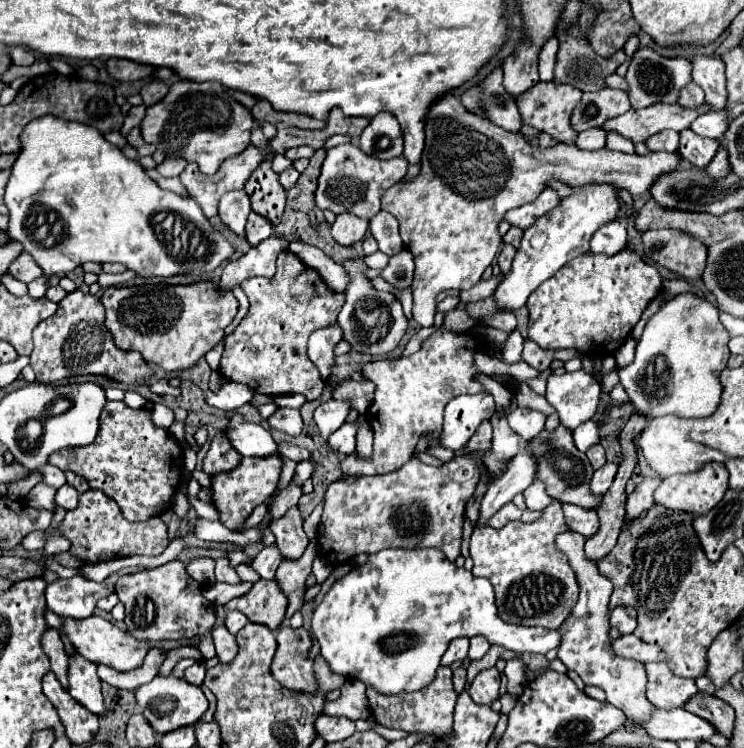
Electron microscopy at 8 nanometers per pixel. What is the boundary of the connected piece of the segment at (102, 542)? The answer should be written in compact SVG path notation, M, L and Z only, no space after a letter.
M89 489L79 497L79 505L73 511L67 511L65 521L61 525L65 537L71 541L71 553L77 555L85 563L101 563L125 555L161 555L167 545L167 525L161 517L151 517L149 521L131 523L123 517L121 509L113 499L109 499L101 491Z

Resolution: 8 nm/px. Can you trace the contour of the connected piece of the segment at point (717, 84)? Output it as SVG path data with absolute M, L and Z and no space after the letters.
M695 57L693 61L693 81L701 85L705 91L705 101L711 105L711 111L723 109L727 101L727 89L725 89L725 63L709 57Z

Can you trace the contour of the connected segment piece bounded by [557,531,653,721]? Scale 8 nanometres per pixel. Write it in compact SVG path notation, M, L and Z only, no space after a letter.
M567 531L557 537L557 547L567 553L571 567L577 573L579 581L579 601L573 607L571 615L563 621L561 625L561 645L557 649L557 657L567 665L567 669L575 671L585 685L595 685L601 687L607 695L607 701L615 707L619 707L629 719L635 721L645 721L651 715L653 705L645 697L645 685L647 685L647 673L643 663L633 661L633 659L623 659L613 653L611 647L611 623L609 623L609 597L613 591L613 585L609 579L599 575L597 565L585 559L583 553L585 537L579 533Z

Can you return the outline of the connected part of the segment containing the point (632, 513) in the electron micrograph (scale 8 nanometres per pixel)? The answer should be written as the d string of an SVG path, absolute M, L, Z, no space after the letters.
M645 477L645 479L635 487L635 491L627 497L627 505L625 505L625 521L627 521L627 525L629 525L633 519L645 515L645 513L651 509L651 505L655 503L655 501L653 501L653 491L657 489L659 483L661 483L659 477Z

